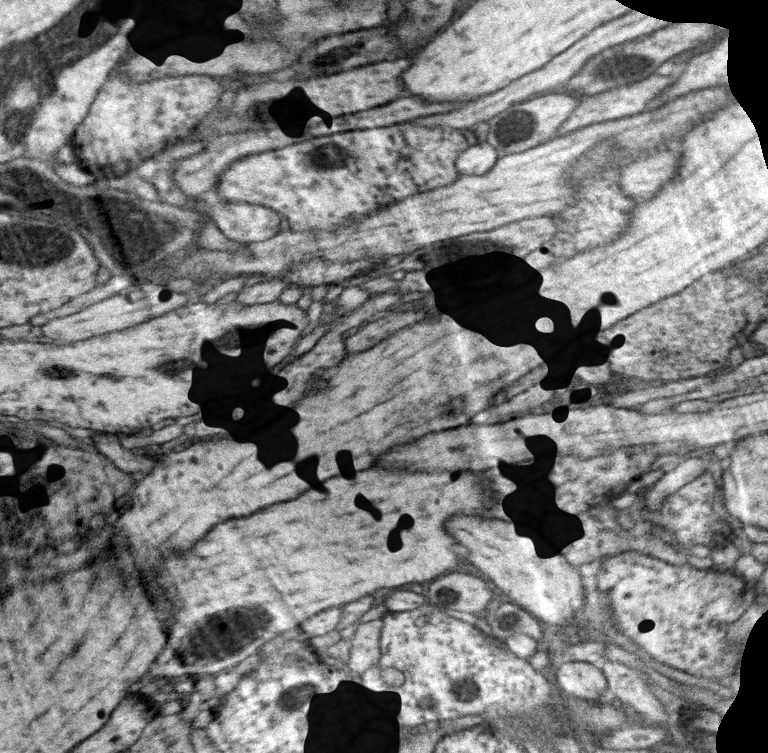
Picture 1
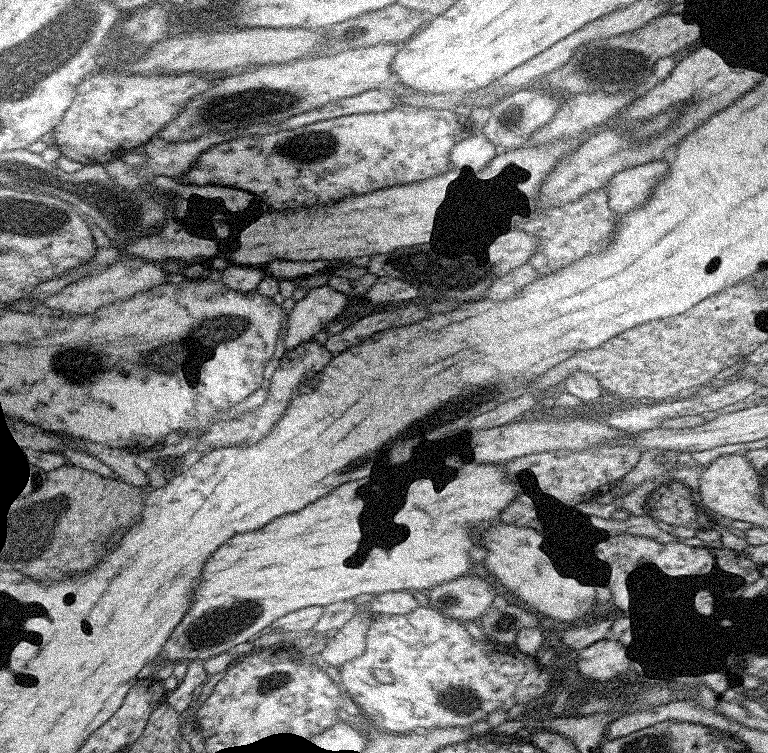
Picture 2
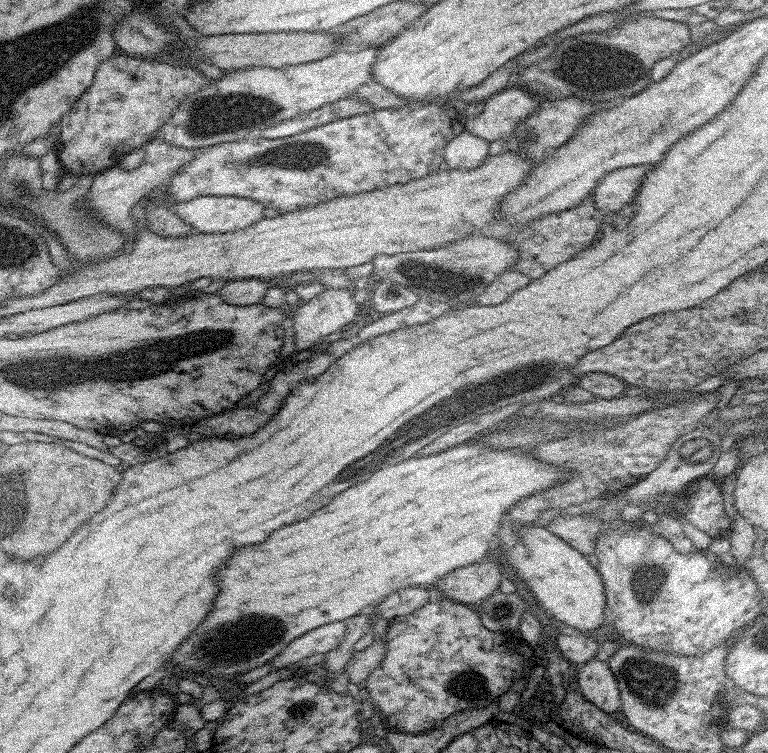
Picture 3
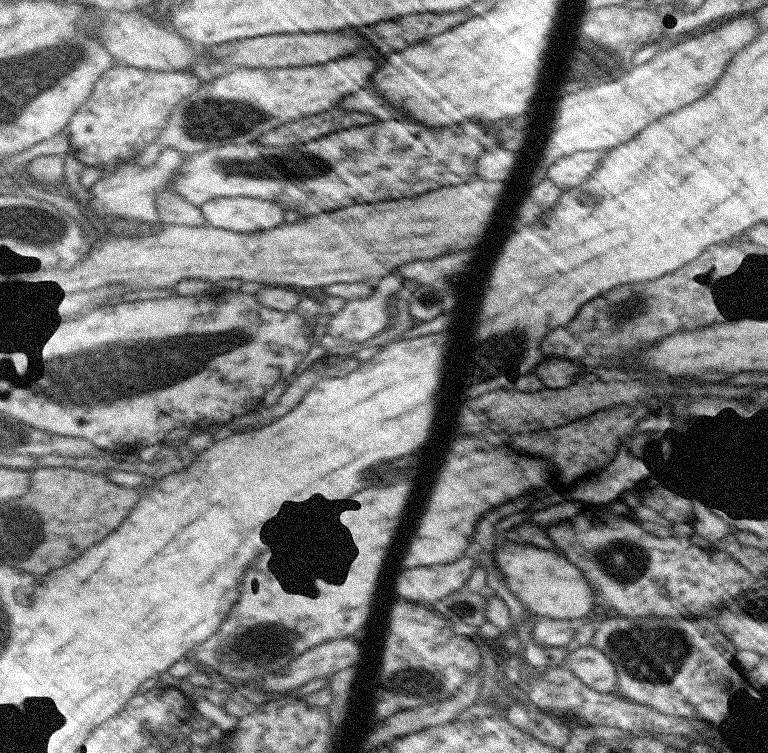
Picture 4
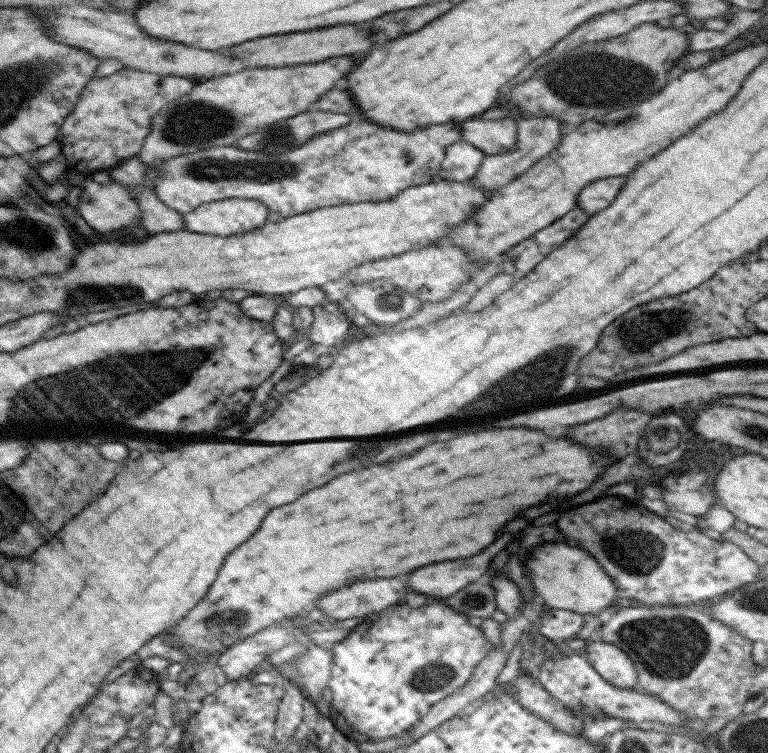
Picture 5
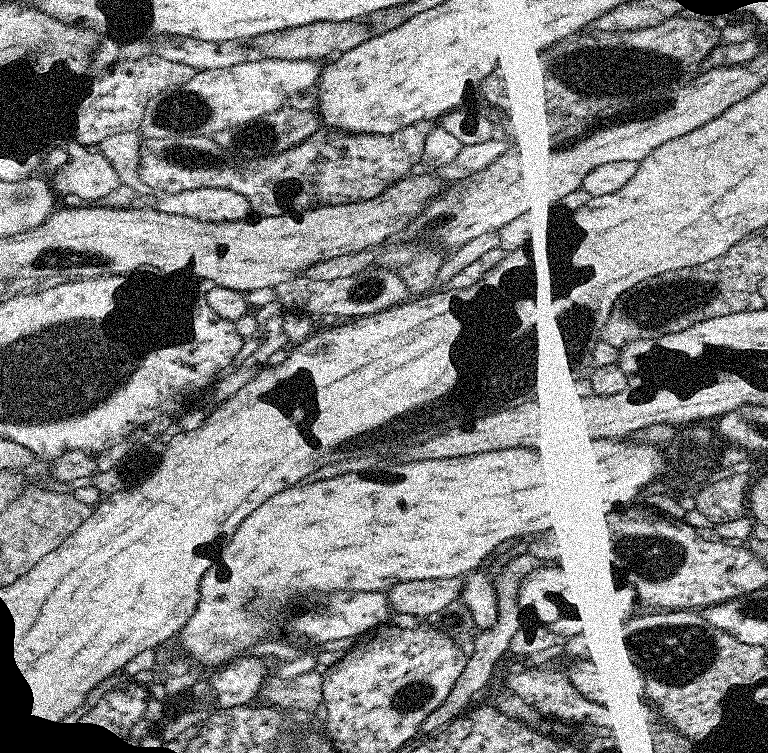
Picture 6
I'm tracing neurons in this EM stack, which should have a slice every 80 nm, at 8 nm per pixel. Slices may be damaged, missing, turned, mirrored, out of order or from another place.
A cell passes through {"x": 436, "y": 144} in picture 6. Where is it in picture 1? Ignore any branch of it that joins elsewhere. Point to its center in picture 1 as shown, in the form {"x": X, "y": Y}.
{"x": 476, "y": 161}

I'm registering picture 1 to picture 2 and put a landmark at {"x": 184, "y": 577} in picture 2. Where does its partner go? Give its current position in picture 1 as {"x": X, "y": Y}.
{"x": 178, "y": 575}

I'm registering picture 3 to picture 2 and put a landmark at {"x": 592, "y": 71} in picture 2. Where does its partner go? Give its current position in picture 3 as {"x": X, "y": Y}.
{"x": 586, "y": 70}

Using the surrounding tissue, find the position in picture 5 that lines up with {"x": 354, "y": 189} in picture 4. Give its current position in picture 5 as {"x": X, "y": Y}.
{"x": 331, "y": 190}

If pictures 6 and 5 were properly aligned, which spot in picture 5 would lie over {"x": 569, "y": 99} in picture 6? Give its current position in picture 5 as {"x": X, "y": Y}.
{"x": 550, "y": 109}

